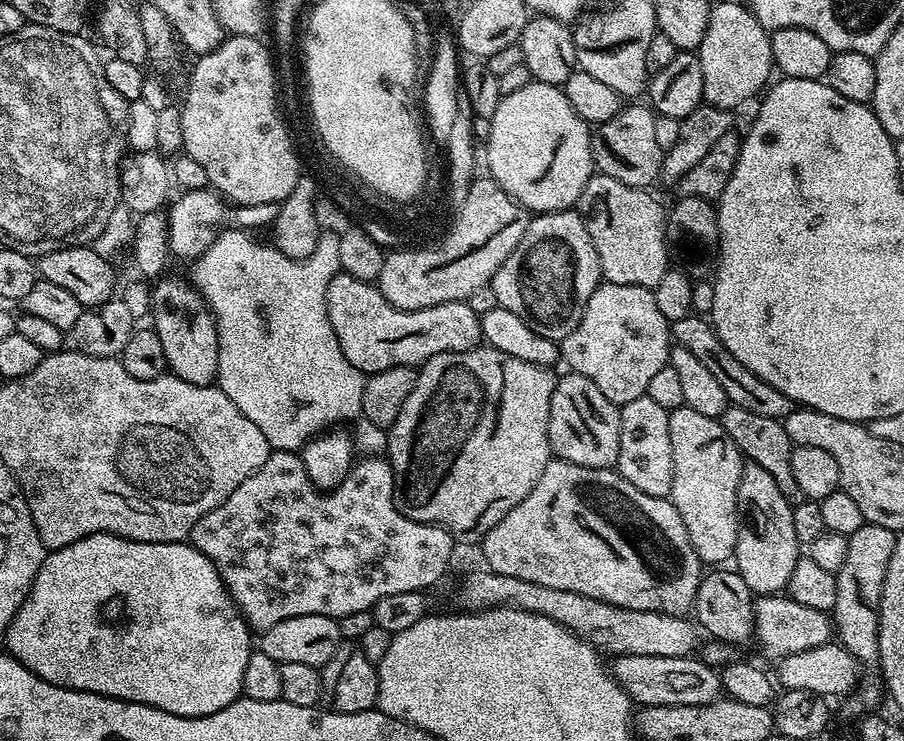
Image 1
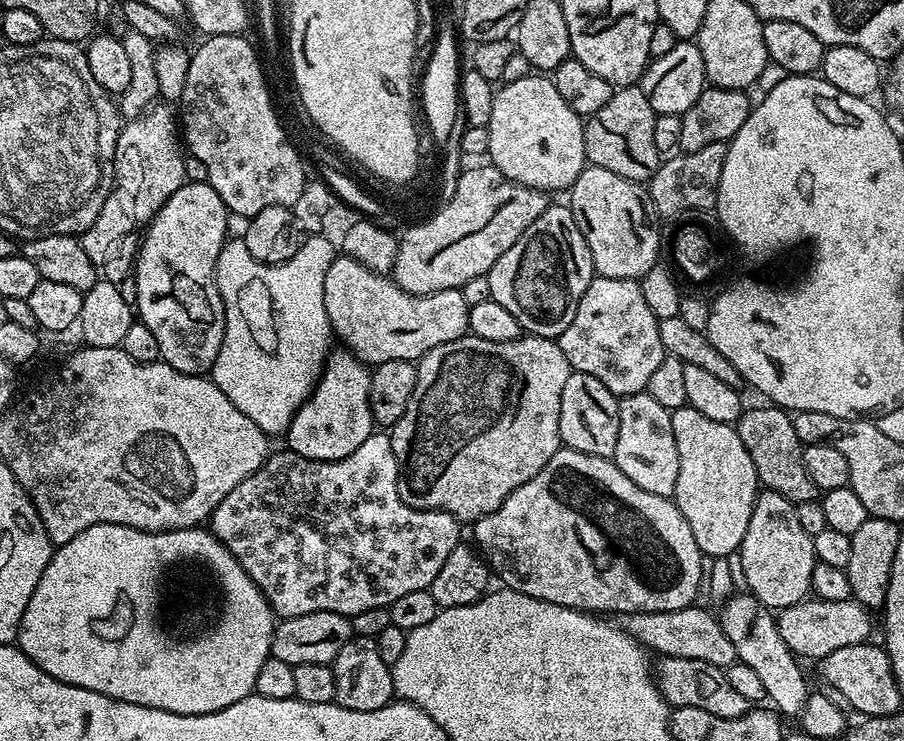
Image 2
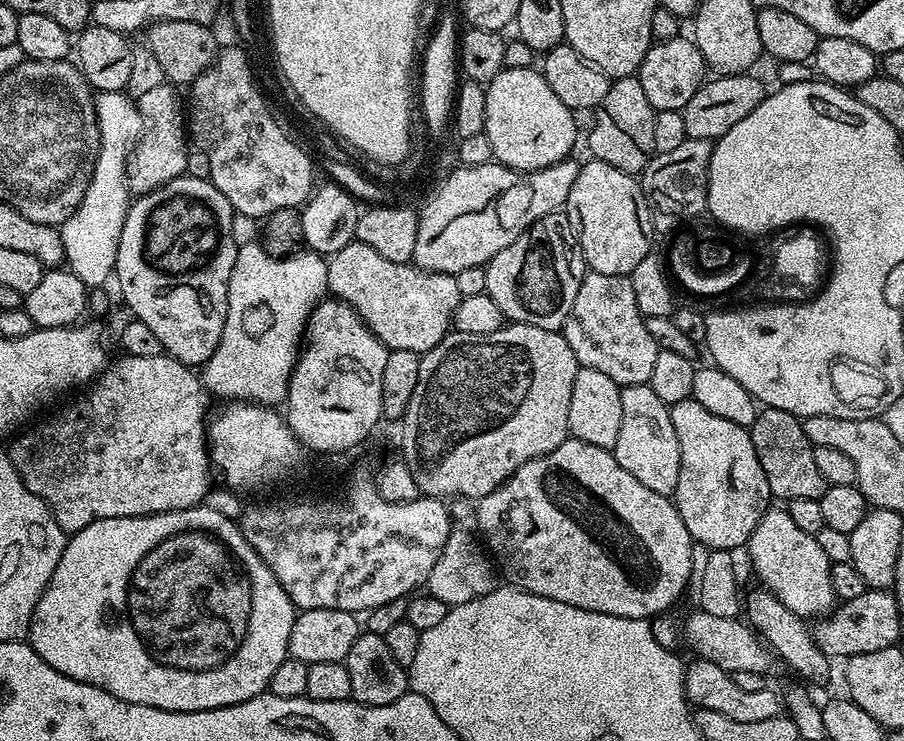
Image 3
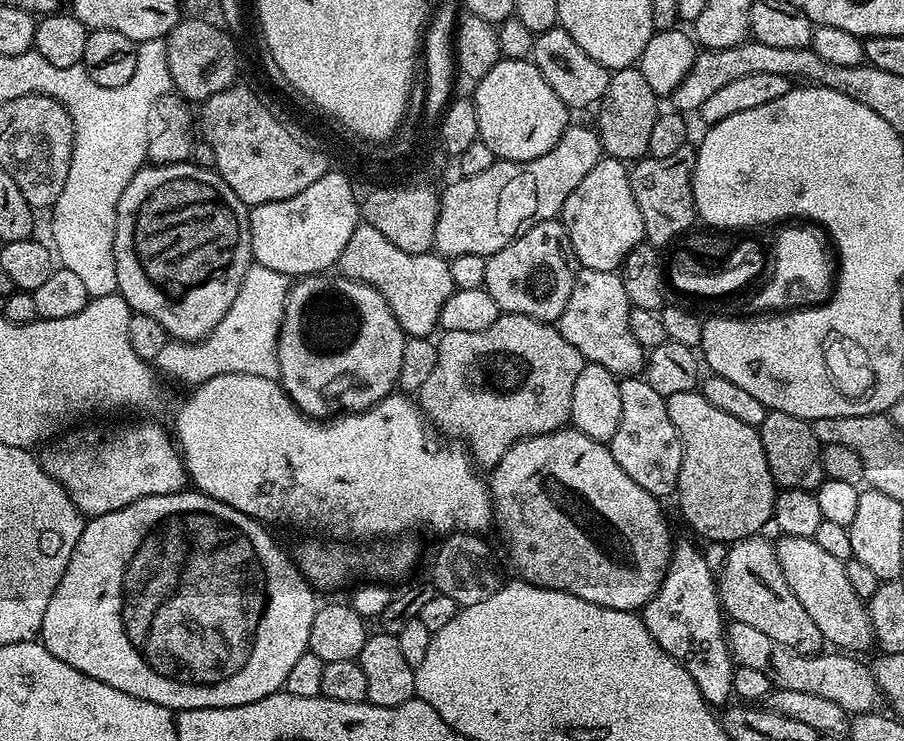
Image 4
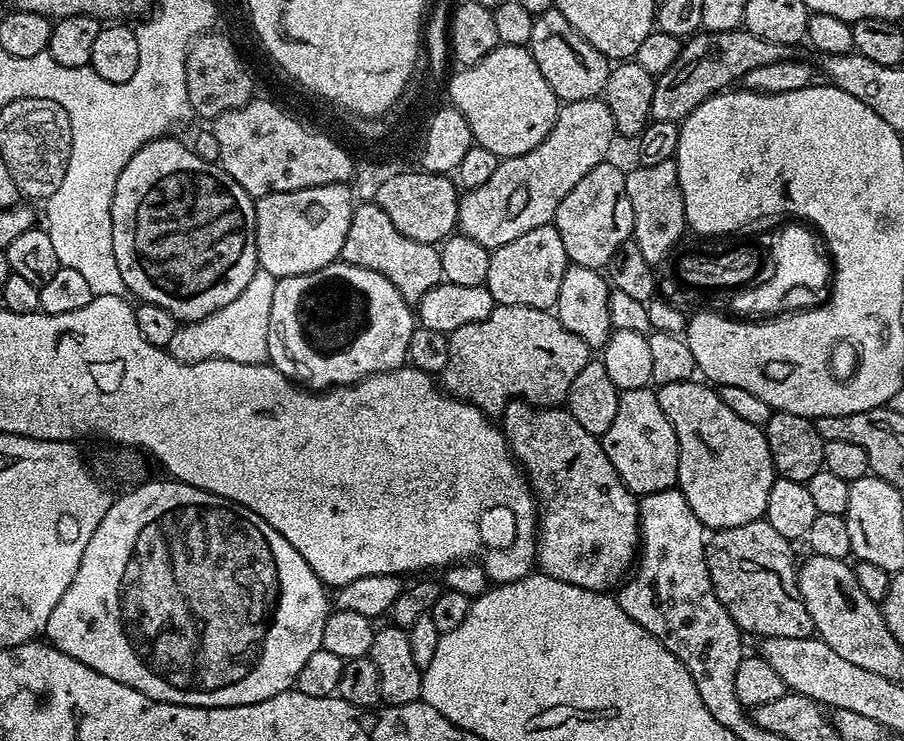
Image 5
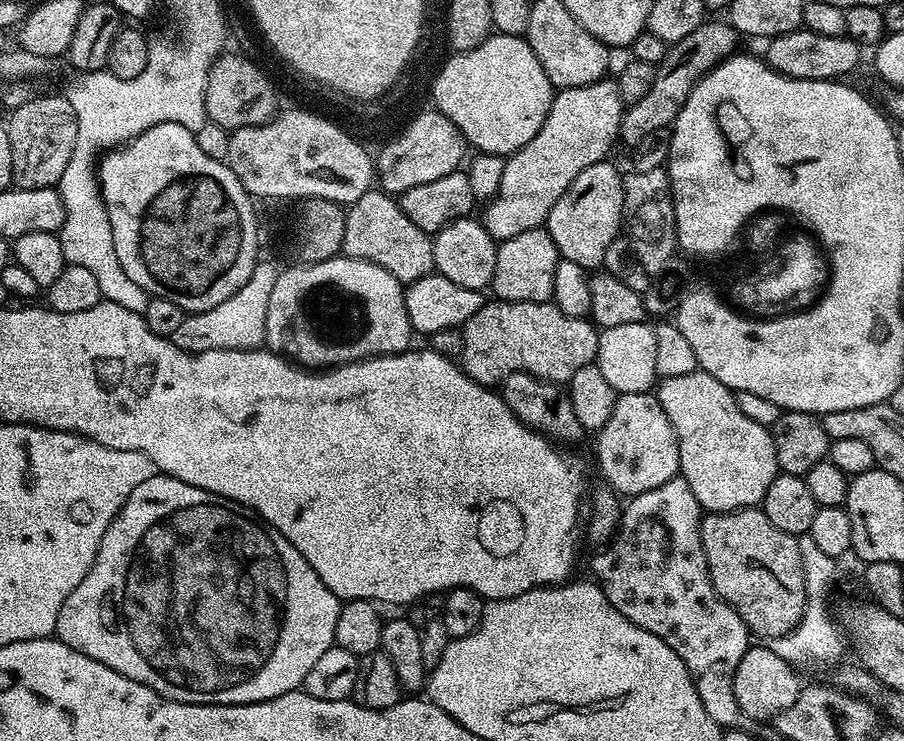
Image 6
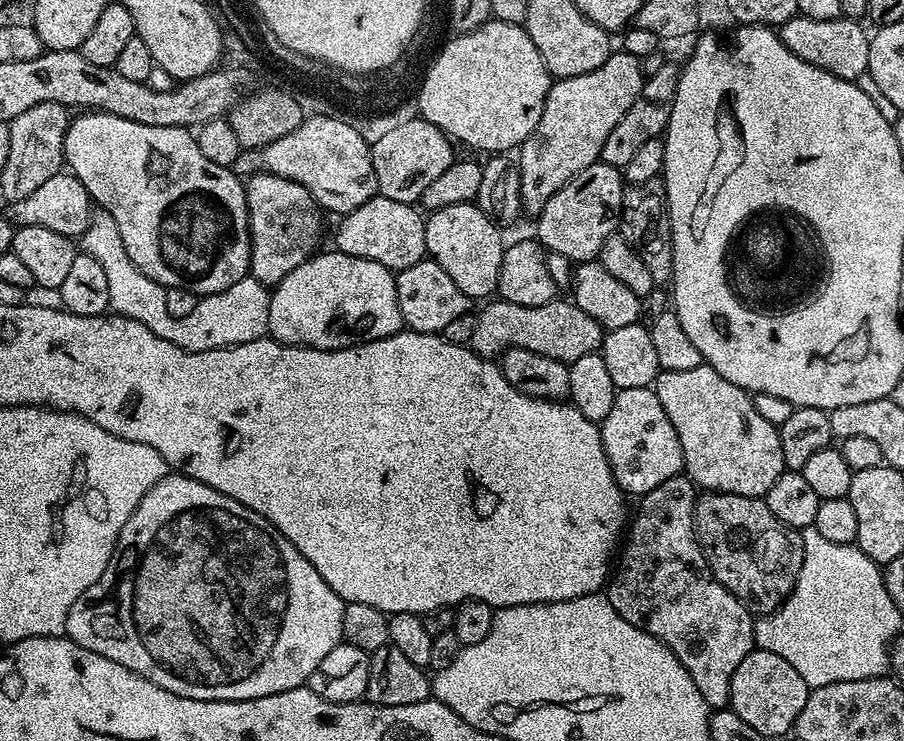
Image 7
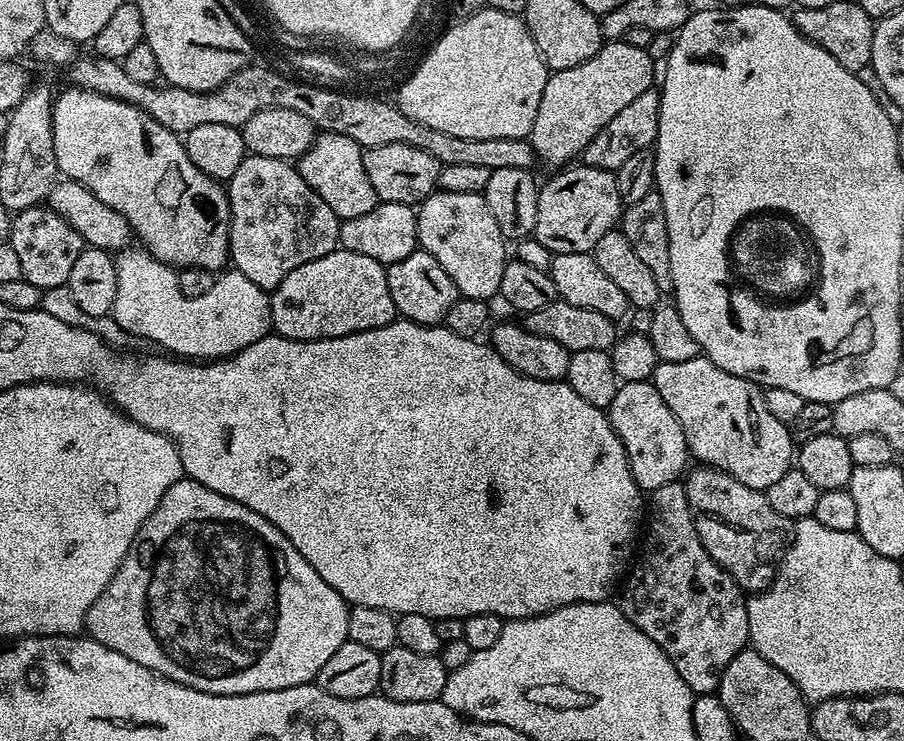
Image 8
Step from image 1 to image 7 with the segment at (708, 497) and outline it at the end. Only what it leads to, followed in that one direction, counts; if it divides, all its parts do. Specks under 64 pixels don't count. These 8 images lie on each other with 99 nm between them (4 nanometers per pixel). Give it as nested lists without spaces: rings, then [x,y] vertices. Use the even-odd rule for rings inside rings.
[[[702,363],[694,370],[661,371],[654,383],[666,418],[682,442],[684,472],[697,489],[763,498],[786,471],[779,427],[754,410],[752,396]]]

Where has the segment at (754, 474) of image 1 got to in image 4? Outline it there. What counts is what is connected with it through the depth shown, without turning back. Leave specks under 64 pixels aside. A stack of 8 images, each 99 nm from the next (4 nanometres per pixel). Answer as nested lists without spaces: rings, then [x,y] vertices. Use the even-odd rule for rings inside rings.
[[[781,535],[779,539],[775,541],[778,566],[782,566],[782,574],[785,575],[794,597],[798,598],[803,609],[810,614],[825,641],[833,649],[843,650],[848,654],[861,654],[868,647],[873,647],[868,605],[858,598],[858,594],[854,594],[846,579],[844,561],[833,558],[812,538]]]

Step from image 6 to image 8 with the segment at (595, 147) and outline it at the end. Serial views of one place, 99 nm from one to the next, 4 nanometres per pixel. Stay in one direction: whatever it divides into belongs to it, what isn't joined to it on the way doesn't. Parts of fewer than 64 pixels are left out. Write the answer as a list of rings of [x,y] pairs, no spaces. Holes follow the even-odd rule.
[[[623,38],[613,40],[605,43],[598,50],[598,54],[594,54],[594,58],[590,58],[586,62],[582,62],[582,66],[570,66],[570,70],[558,70],[552,72],[549,75],[546,82],[546,90],[542,90],[542,102],[538,102],[538,114],[534,118],[534,126],[532,127],[532,134],[530,137],[530,143],[532,145],[532,151],[537,161],[545,160],[548,164],[560,164],[556,166],[564,166],[583,153],[584,148],[590,142],[590,138],[594,138],[594,134],[603,132],[604,127],[610,122],[610,118],[614,118],[614,114],[619,114],[628,103],[634,102],[634,98],[638,98],[638,94],[642,94],[647,88],[653,87],[654,81],[652,81],[652,75],[658,72],[657,65],[650,58],[647,48],[639,48],[638,46],[630,46]]]

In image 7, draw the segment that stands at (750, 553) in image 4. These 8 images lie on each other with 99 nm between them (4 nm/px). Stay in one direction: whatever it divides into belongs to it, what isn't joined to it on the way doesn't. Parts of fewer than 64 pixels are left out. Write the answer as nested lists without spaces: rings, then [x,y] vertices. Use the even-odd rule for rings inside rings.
[[[705,491],[694,505],[694,515],[696,541],[714,578],[755,615],[768,615],[779,608],[802,570],[803,535],[778,522],[759,496]]]

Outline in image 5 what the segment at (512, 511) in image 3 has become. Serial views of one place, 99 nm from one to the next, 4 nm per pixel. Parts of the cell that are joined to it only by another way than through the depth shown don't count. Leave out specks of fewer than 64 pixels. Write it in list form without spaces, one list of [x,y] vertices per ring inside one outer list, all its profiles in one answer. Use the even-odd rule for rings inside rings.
[[[517,398],[511,400],[504,407],[502,413],[503,420],[502,431],[504,439],[508,441],[508,448],[512,452],[512,456],[517,464],[520,465],[524,475],[528,477],[532,494],[538,501],[538,543],[536,546],[536,559],[538,561],[539,571],[550,578],[558,578],[562,582],[570,582],[574,586],[582,586],[595,592],[608,592],[609,590],[615,589],[631,573],[638,559],[638,549],[640,547],[640,505],[636,493],[630,491],[624,485],[622,478],[618,478],[614,466],[610,466],[610,458],[606,458],[603,443],[597,437],[591,436],[586,430],[582,430],[582,425],[568,413],[567,407],[564,406],[537,408]]]

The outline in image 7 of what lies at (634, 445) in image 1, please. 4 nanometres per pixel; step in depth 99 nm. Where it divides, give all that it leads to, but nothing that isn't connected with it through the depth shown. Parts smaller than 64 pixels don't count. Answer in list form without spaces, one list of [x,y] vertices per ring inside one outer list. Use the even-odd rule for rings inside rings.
[[[651,387],[617,391],[610,414],[600,424],[600,437],[620,491],[629,497],[645,496],[654,486],[662,486],[662,482],[684,472],[678,430],[666,418],[666,410],[662,410],[662,402]]]

